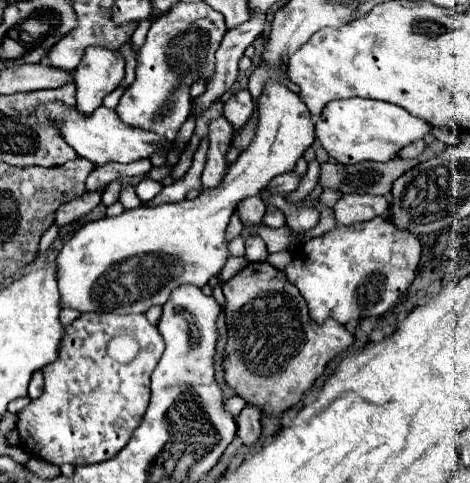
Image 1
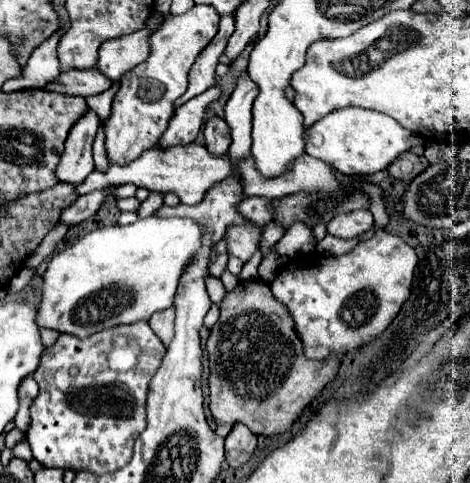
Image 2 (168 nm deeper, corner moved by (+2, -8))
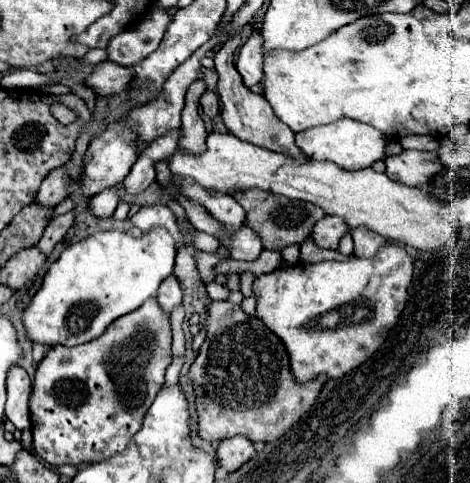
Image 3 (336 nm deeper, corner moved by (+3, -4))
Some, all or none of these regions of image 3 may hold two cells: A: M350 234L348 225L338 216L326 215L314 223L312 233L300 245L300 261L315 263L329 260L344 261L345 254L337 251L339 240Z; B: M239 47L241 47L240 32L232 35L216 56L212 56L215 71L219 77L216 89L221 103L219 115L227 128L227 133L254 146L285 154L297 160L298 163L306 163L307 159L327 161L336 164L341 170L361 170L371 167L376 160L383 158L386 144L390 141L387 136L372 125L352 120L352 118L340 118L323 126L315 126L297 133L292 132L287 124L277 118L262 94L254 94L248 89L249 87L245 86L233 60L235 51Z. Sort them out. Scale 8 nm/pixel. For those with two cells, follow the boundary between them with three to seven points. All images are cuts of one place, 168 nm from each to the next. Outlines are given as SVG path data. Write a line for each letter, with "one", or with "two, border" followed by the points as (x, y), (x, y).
A: two, border (309, 236), (317, 247), (334, 249), (336, 251)
B: two, border (295, 133), (294, 143), (307, 158)

